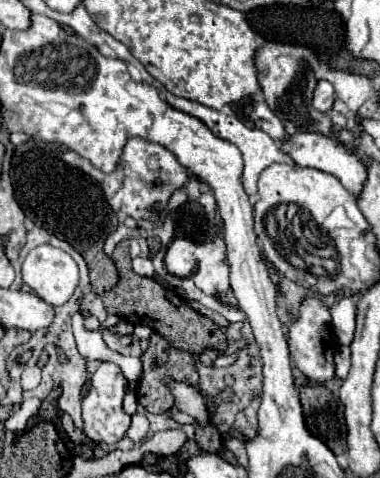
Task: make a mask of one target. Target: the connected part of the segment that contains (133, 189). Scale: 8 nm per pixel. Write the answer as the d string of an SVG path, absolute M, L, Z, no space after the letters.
M133 137L131 141L127 141L123 155L121 155L121 165L115 173L101 173L97 167L93 167L87 159L83 159L81 155L67 151L63 155L63 161L67 161L67 165L81 169L83 173L95 177L101 183L101 189L107 197L109 207L113 209L113 213L121 213L121 215L129 215L133 219L147 219L147 221L157 221L161 211L167 207L169 197L187 185L191 173L187 167L181 169L179 161L173 157L171 151L167 151L163 145L159 143L151 143L147 139L141 137Z

